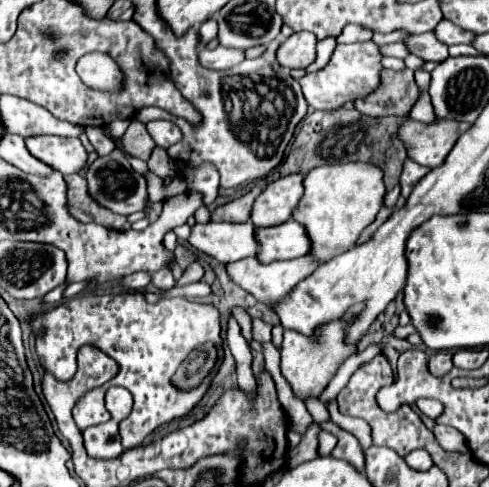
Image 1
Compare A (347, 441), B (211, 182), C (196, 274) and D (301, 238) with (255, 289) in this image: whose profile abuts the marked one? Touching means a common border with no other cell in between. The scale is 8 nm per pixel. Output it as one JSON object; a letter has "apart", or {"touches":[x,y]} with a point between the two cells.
{"A":"apart","B":"apart","C":"apart","D":{"touches":[280,260]}}

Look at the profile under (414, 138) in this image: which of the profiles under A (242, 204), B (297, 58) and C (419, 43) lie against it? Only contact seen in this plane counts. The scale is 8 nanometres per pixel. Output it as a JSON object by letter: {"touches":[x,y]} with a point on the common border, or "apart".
{"A":"apart","B":"apart","C":"apart"}

